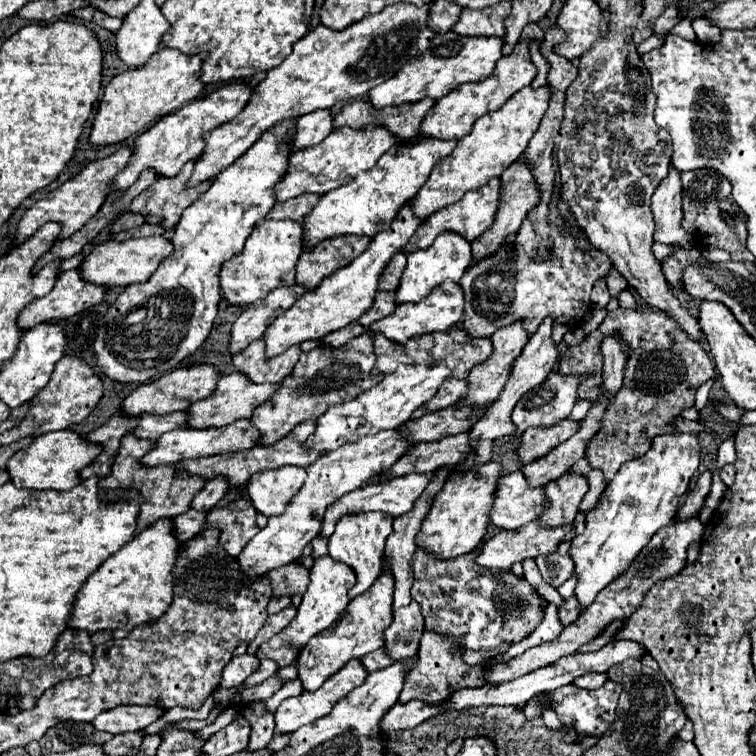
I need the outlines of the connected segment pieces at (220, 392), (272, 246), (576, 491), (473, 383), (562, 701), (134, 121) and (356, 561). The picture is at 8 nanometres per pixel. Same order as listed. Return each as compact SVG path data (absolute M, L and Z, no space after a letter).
M241 372L221 376L215 392L207 400L199 400L189 408L189 426L191 428L225 426L225 424L231 424L239 418L249 418L253 414L253 410L259 404L263 404L265 400L269 400L275 394L275 390L281 386L283 384L251 384L251 380L247 380L247 376L243 376Z
M263 220L245 242L245 248L227 260L219 272L221 296L231 304L253 304L273 288L295 284L295 264L301 254L301 224L295 220Z
M567 472L559 480L551 480L551 484L545 486L545 494L551 500L551 508L543 512L539 522L551 528L573 522L587 490L589 484L583 474Z
M519 320L515 324L497 328L491 336L493 342L493 354L483 362L477 364L469 374L469 392L461 404L491 404L495 396L503 390L503 384L507 382L507 372L511 372L511 364L515 362L515 356L523 352L523 344L527 344L529 336L523 324Z
M607 680L601 688L597 690L585 690L585 688L579 688L575 684L569 684L569 686L563 686L563 688L557 688L555 692L547 692L547 694L539 694L541 698L547 700L547 704L543 704L539 698L531 698L525 706L523 706L523 712L527 712L527 718L535 718L535 716L541 716L547 708L549 710L555 710L561 724L569 726L569 728L575 728L575 732L581 732L583 736L595 736L595 738L601 738L603 732L607 732L607 728L611 728L613 720L615 720L615 708L617 708L617 700L619 700L619 694L621 694L621 684L613 682L613 680Z
M161 48L155 52L143 68L133 68L117 74L103 92L99 110L95 114L91 144L107 146L127 140L135 132L143 132L147 126L157 122L161 116L171 114L187 104L187 100L199 98L203 90L201 82L203 56L187 56L173 48Z
M363 512L363 514L347 514L341 516L335 524L335 532L329 536L329 556L349 564L355 570L357 584L349 590L349 598L363 594L383 572L383 544L393 528L393 516L383 512Z

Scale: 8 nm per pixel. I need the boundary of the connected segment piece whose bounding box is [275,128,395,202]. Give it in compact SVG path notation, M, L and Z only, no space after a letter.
M335 128L323 142L311 148L303 148L293 152L289 158L289 170L285 178L277 184L275 196L277 202L285 202L303 192L327 194L347 182L351 182L359 172L369 170L377 164L377 160L395 144L395 136L385 128L363 128L363 132L355 132L353 128Z

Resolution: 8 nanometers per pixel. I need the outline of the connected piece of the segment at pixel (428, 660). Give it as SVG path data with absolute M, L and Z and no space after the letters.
M423 632L421 646L419 646L419 660L415 668L407 674L405 686L401 690L399 702L409 700L423 700L427 704L441 704L451 692L459 688L473 688L483 686L483 668L481 666L467 666L461 656L461 646L455 640L447 640L435 632Z

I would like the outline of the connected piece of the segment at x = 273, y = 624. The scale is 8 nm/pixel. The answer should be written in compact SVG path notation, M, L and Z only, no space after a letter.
M287 606L287 608L283 608L279 614L273 614L273 616L269 616L267 618L267 622L265 622L265 626L257 632L257 636L255 636L255 640L249 644L249 648L247 648L247 652L249 654L255 654L257 650L259 650L259 644L263 644L263 642L267 642L267 640L271 640L273 636L277 636L289 622L291 622L291 618L295 616L295 608L293 606Z

